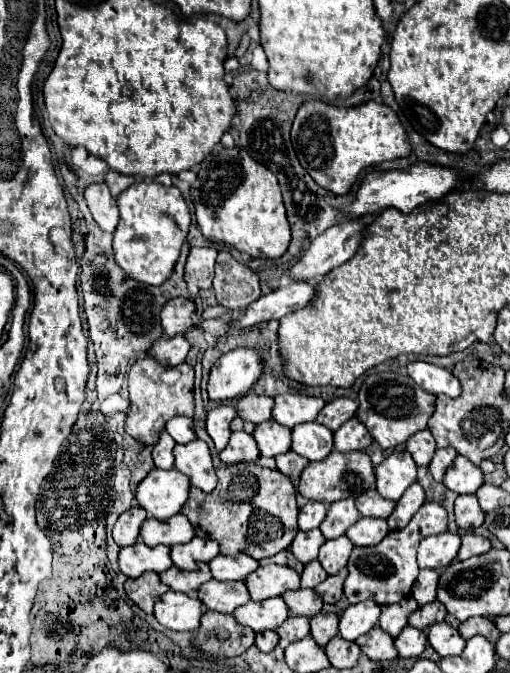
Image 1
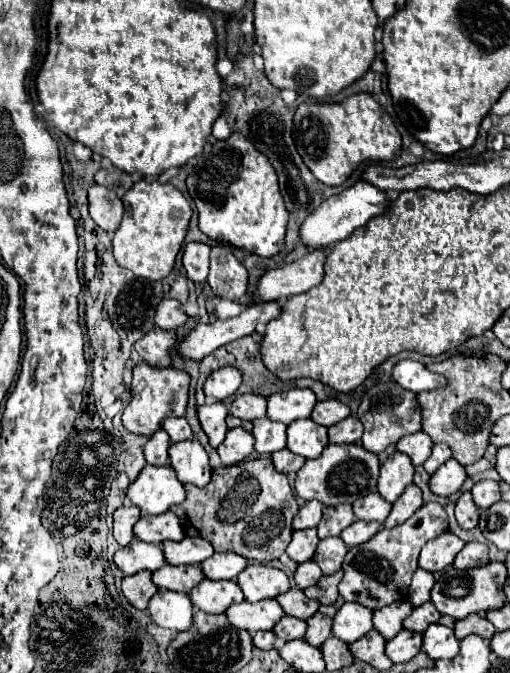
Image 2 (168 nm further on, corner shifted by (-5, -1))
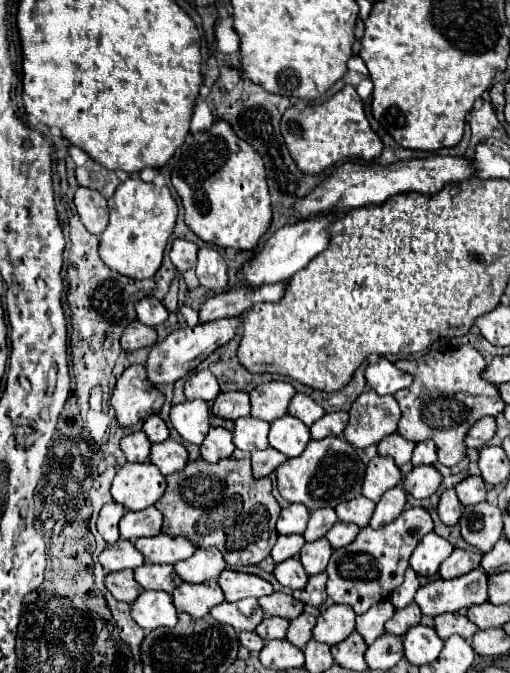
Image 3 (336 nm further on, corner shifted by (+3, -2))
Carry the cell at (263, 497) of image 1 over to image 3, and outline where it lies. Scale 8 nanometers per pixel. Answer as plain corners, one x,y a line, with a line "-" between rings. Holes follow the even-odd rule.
204,459
190,461
184,465
182,471
172,473
166,477
166,493
154,505
162,515
162,533
166,535
182,535
192,541
194,547
218,547
226,559
226,565
258,565
262,559
270,555
270,547
274,545
278,531
276,519
280,515
280,505
272,495
272,481
270,477
254,479
252,465
248,459
222,459
218,463
206,463

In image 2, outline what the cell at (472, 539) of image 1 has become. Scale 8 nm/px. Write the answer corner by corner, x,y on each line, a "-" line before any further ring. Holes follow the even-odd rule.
468,542
456,556
454,566
460,570
466,568
476,568
476,566
484,566
488,562
488,546
480,544
480,542

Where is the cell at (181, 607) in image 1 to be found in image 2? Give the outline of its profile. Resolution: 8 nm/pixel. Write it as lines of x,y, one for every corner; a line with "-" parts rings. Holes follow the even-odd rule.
158,590
154,600
150,600
148,614
158,626
174,632
184,632
192,624
194,606
188,594

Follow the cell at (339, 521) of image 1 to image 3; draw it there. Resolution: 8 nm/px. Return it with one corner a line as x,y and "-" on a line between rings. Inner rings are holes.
332,507
316,509
314,513
310,513
310,521
308,521
308,527
304,531
304,539
306,541
316,541
316,539
324,537
326,531
330,529
330,525
334,525
336,521
338,521
338,517
336,517

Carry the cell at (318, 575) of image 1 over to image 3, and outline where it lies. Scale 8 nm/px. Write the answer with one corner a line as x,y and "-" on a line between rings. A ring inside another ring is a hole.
286,559
274,567
274,577
280,585
290,589
302,589
308,581
308,575
298,559

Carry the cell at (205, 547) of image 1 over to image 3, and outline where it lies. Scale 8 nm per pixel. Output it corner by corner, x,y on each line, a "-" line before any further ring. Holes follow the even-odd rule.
154,535
154,537
140,537
136,539
136,549
144,555
148,563
170,563
188,559
190,553
196,551
194,545
186,537
170,537
170,535

